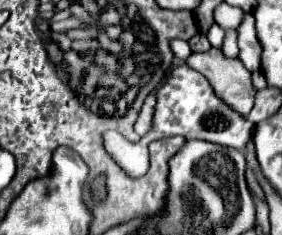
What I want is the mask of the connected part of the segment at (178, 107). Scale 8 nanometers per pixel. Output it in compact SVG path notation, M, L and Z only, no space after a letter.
M182 64L172 68L172 72L166 76L166 82L156 90L156 108L154 108L152 128L146 134L146 140L150 144L154 140L168 136L184 136L186 140L196 138L220 146L246 150L248 142L252 142L254 138L254 132L256 124L248 122L246 116L238 114L234 108L216 98L216 92L200 72Z

